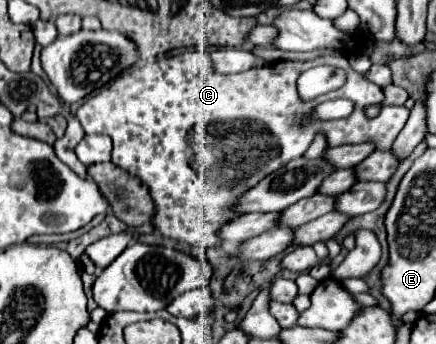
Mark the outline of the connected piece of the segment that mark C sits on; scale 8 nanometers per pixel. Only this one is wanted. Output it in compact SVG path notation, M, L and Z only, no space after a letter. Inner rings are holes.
M179 54L179 56L157 58L155 62L127 68L117 78L113 78L105 88L101 88L97 94L87 96L83 104L77 108L75 118L81 122L87 134L111 136L113 140L111 162L123 168L127 174L137 176L149 188L149 194L155 202L155 214L151 222L161 236L167 236L179 242L183 240L199 248L213 248L219 244L217 230L227 220L233 218L233 214L227 212L229 202L233 202L239 192L245 192L247 188L263 180L263 176L275 172L277 168L281 168L283 164L295 158L301 158L319 132L325 133L328 147L373 142L375 150L383 150L383 152L391 150L393 140L403 130L409 118L409 110L405 106L387 106L383 104L383 98L385 98L383 90L377 84L365 80L363 74L355 72L345 56L317 56L311 62L273 62L273 64L251 68L239 74L219 76L217 72L211 72L211 70L201 72L201 68L193 72L189 64L183 64L183 54ZM319 64L343 68L347 72L347 82L339 90L333 90L325 96L317 96L313 100L301 100L297 92L297 78L305 70L319 66ZM331 98L351 100L355 106L351 116L329 122L313 122L309 126L293 124L295 116L307 114L315 104L323 100L331 100ZM367 104L381 104L381 114L371 120L365 118L363 108ZM197 156L203 158L201 164L197 164Z

